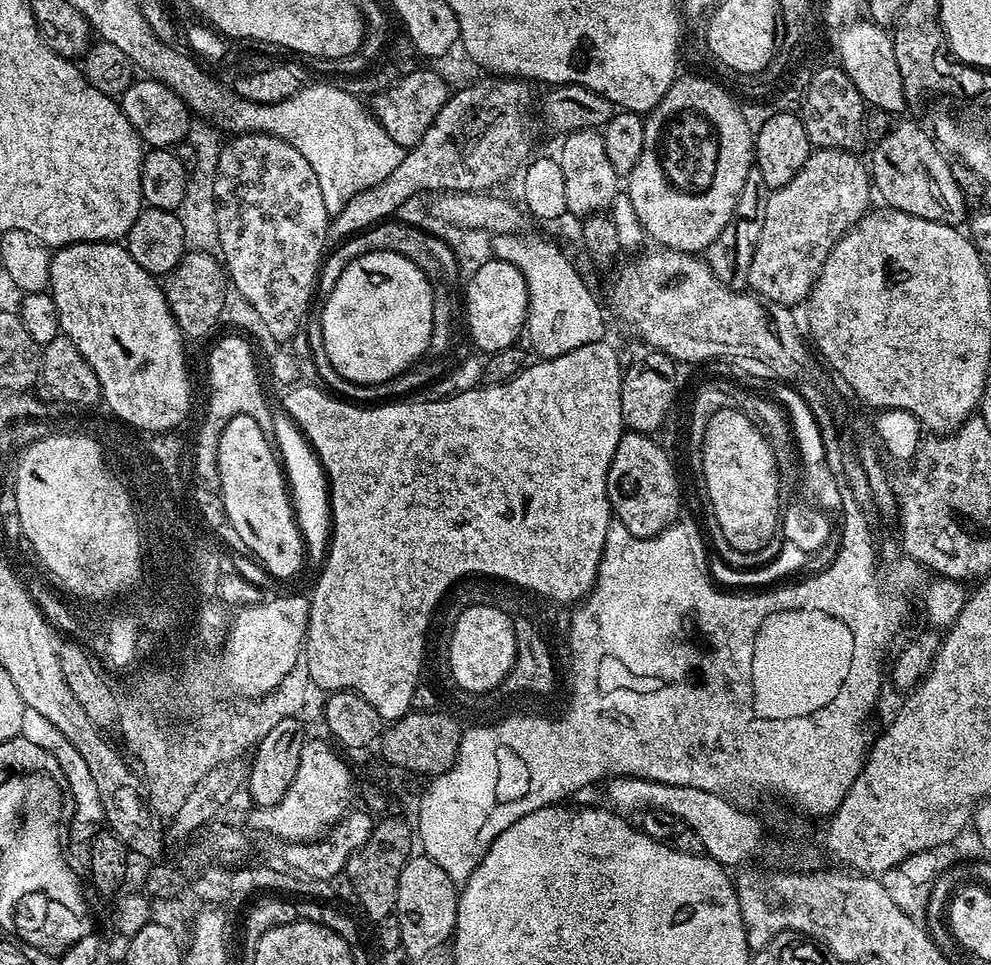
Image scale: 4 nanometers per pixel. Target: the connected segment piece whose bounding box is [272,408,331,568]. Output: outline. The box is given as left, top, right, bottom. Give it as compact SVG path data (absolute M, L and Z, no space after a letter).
M278 408L273 411L272 421L275 434L273 443L281 458L296 524L304 539L306 560L310 566L312 564L314 568L318 568L323 565L331 541L331 493L327 476L307 437L300 431L293 417Z

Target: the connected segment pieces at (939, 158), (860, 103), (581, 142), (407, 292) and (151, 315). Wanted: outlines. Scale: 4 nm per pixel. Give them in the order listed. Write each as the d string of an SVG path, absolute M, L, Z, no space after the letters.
M897 119L884 137L875 141L873 148L876 149L872 152L872 164L870 160L870 179L874 185L875 195L879 199L881 196L884 199L881 201L887 207L896 208L900 212L905 212L918 218L926 218L930 222L938 222L939 224L960 226L963 225L963 220L965 223L969 219L969 201L962 194L958 182L954 182L949 157L934 143L929 129L927 132L922 125L915 124L912 120Z
M821 66L808 79L804 92L804 109L799 109L798 115L804 124L808 141L816 148L846 148L859 149L860 143L865 143L864 113L866 105L862 94L858 94L858 86L850 82L844 69L839 66Z
M597 129L578 130L567 133L563 140L558 159L565 175L568 212L588 218L607 211L620 190L620 177L606 156L603 133Z
M366 252L362 258L350 262L350 266L346 266L346 270L342 270L342 278L338 278L338 282L334 286L330 298L323 301L321 308L324 309L320 312L318 327L322 330L321 337L324 339L325 354L328 356L329 362L342 378L354 384L381 384L387 380L392 380L396 376L400 376L403 372L409 371L409 369L415 365L412 363L414 363L424 351L429 351L432 329L435 326L434 304L435 298L433 296L433 290L430 282L426 278L426 274L422 274L422 270L418 270L418 266L416 266L410 258L406 258L402 254L394 254L393 252Z
M105 242L102 244L68 244L65 248L58 248L52 252L52 261L50 262L50 278L48 279L48 288L54 298L54 306L58 306L58 318L60 319L60 330L63 335L78 346L82 358L94 366L94 374L98 374L98 382L102 386L104 395L103 403L107 411L118 419L125 420L128 424L133 424L136 428L145 428L148 434L167 433L175 429L175 424L180 424L184 420L184 415L188 412L188 368L184 365L184 343L186 337L176 325L176 320L172 316L172 311L168 305L168 300L164 296L164 289L161 281L152 276L134 258L130 258L127 247L120 242Z

